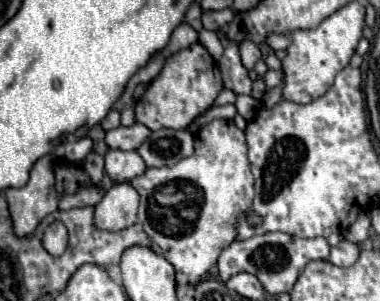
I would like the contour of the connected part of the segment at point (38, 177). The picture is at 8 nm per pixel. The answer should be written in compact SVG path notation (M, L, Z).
M44 156L30 170L30 180L22 188L4 190L14 234L18 238L30 236L38 224L58 210L58 194L54 192L52 156Z

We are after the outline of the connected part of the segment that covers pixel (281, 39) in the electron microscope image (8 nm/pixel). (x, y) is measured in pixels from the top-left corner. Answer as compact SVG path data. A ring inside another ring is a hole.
M272 34L266 38L268 46L274 48L274 50L284 50L288 44L290 44L290 38L286 34Z

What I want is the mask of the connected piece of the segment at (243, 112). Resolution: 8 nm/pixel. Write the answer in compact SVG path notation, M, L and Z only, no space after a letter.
M238 96L238 100L236 100L236 110L238 110L238 114L242 116L242 118L246 118L246 120L250 120L252 116L254 116L254 112L256 112L256 108L260 106L260 102L258 100L254 100L252 96Z

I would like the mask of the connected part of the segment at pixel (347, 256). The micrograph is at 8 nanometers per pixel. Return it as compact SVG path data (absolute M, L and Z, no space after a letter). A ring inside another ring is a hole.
M342 240L338 246L334 246L330 250L330 256L328 256L328 262L334 264L334 266L350 266L358 260L358 254L360 254L360 248L348 240Z

